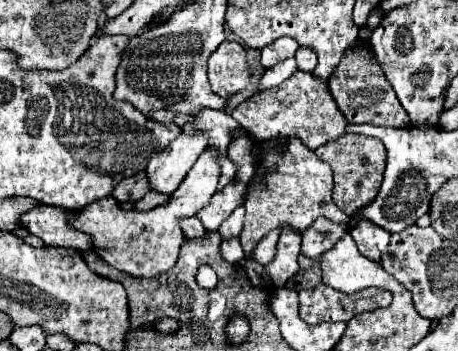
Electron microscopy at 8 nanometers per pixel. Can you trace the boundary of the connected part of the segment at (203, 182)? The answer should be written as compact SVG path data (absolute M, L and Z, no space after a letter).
M203 151L197 163L191 167L183 183L169 195L165 203L159 207L139 213L139 211L123 211L113 197L103 197L83 207L81 211L67 211L71 215L71 225L77 229L85 229L93 239L93 251L111 267L125 271L133 277L159 277L169 271L179 257L179 249L185 241L181 231L181 219L195 217L199 209L209 205L213 193L217 193L219 183L219 163L217 153Z

